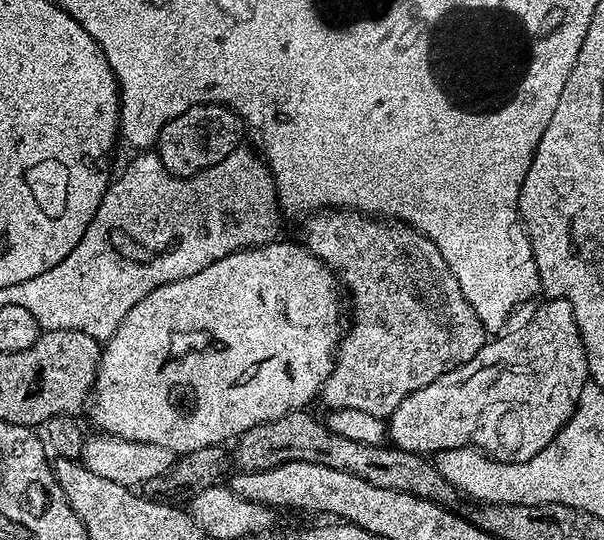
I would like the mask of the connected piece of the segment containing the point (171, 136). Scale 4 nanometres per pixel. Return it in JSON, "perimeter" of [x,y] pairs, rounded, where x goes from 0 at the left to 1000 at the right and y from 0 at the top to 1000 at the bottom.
{"perimeter":[[[331,189],[265,235],[255,281],[290,330],[318,330],[392,278],[399,269],[397,248],[401,256],[397,217],[382,200],[363,189]]]}

